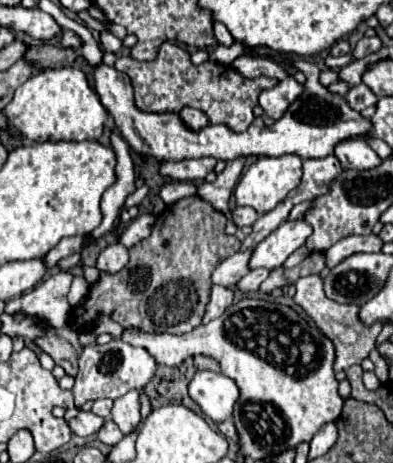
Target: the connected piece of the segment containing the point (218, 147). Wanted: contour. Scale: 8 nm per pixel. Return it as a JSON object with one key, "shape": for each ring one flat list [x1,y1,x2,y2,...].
{"shape":[[296,60,296,62,292,62,292,66,294,68,298,68,298,70,302,70,304,74,306,74,306,92,294,102,294,104,290,104,290,108,286,110,286,114,280,118,280,120,276,120,272,126,264,126,264,122,262,122,262,118,254,118,254,122,252,122,252,126,248,126,248,130,246,132,242,132,242,134,236,134,236,132,232,132,228,126,224,126,224,124,210,124,210,126,206,126,206,128,202,128,202,130,198,130,198,132,194,132,194,130,190,130,182,120,180,120,180,116,178,114,150,114,150,112,140,112,138,108,136,108,136,104,134,104,134,91,132,84,130,84,130,78,124,74,124,72,118,72,116,68,110,68,110,66,94,66,94,88,96,88,96,92,98,92,98,96,100,96,100,102,104,104,104,108,110,112,110,116,114,118,114,124,116,124,116,128,120,130,120,134,122,134,122,130,124,130,124,138,126,138,126,142,128,142,128,146,132,148,132,150,136,150,138,154,148,154,148,156,154,156,154,158,158,158,160,162,166,162,166,160,186,160,186,158,202,158,202,156,212,156,212,158,220,158,220,160,234,160,234,158,238,158,238,156,250,156,250,154,256,154,256,156,284,156,284,154,296,154,296,156,300,156,302,160,306,160,306,158,324,158,324,156,328,156,328,154,332,154,334,152,334,146,338,144,338,142,342,142,342,140,346,140,346,138,354,138,354,136,364,136,366,132,370,132,370,128,372,128,372,124,370,124,370,120,366,120,366,118,362,118,358,112,354,112,350,106,348,106,348,102,344,100,344,96,340,96,340,94,330,94,320,82,318,82,318,74,320,74,320,70,318,70,318,66,316,64,312,64,312,62,306,62,306,60]]}

